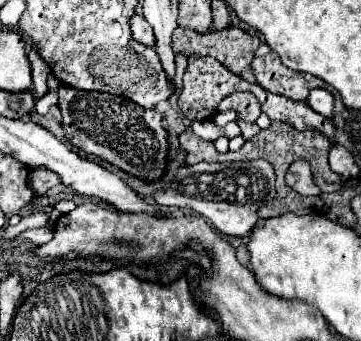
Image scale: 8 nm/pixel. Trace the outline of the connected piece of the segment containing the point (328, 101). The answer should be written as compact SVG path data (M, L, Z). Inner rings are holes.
M314 89L314 91L310 93L310 97L308 97L308 105L310 105L316 113L320 113L320 115L324 115L324 117L328 117L328 119L334 115L334 97L332 97L332 93L326 91L326 89Z

